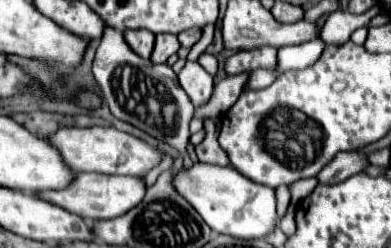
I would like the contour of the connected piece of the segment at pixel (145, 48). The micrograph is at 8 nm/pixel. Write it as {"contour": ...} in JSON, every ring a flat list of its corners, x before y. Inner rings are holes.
{"contour":[[139,29,139,31,125,31,125,41,129,43,129,47,143,59,149,59,153,53,153,43,155,43,155,35]]}

